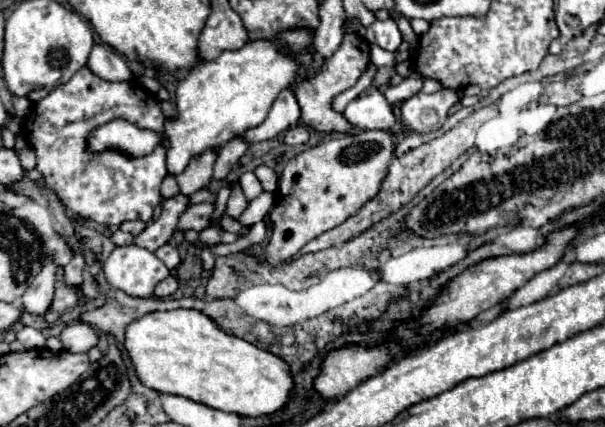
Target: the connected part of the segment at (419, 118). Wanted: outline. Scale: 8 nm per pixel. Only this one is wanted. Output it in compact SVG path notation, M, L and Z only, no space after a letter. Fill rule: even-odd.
M448 88L436 94L426 94L426 92L414 94L400 108L400 120L404 122L404 130L424 134L442 128L450 106L460 98L461 94Z

